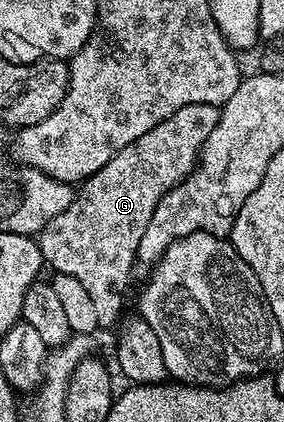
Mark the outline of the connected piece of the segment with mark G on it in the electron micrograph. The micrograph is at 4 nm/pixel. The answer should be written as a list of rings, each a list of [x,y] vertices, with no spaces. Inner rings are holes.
[[[214,104],[185,106],[177,110],[175,116],[153,126],[149,134],[141,134],[137,142],[129,142],[129,146],[125,146],[125,150],[105,162],[105,166],[101,166],[97,174],[82,181],[81,187],[72,195],[69,206],[37,233],[37,243],[44,265],[48,269],[56,268],[54,271],[58,275],[77,278],[77,282],[85,286],[89,299],[97,310],[100,329],[114,329],[118,325],[124,311],[123,303],[127,300],[127,287],[131,284],[127,275],[130,274],[131,267],[136,267],[141,234],[145,234],[145,226],[149,226],[149,218],[153,218],[153,210],[161,202],[163,195],[176,188],[194,172],[199,152],[219,120],[219,108]]]

